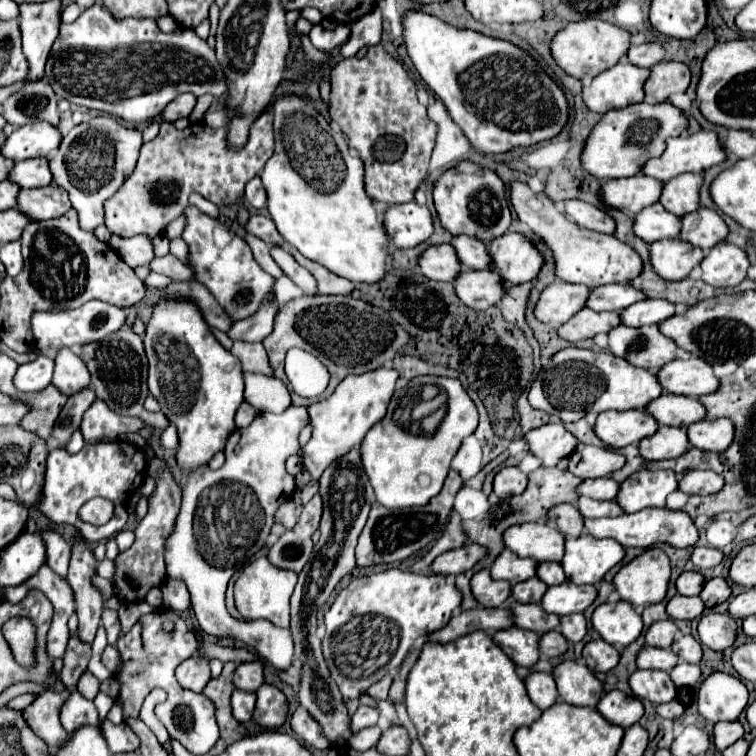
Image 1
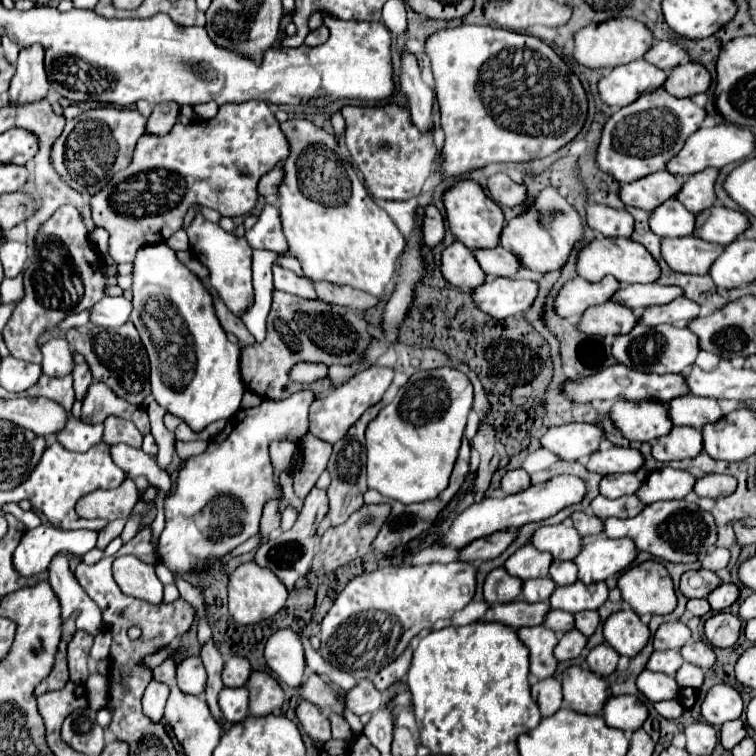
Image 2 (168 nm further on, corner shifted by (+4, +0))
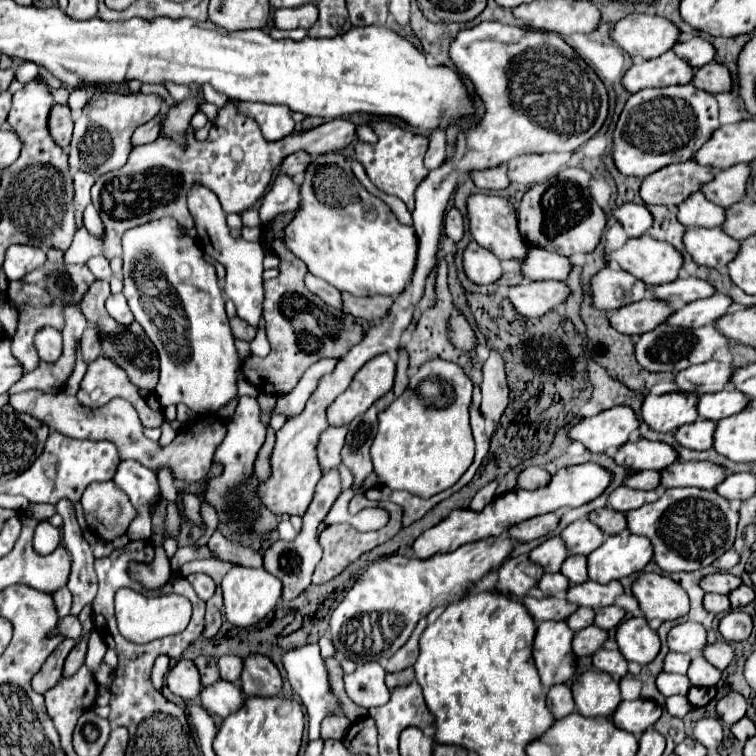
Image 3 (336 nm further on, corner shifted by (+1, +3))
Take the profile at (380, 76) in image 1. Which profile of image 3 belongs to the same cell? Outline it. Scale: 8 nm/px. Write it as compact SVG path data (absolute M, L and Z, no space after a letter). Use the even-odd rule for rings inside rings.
M375 122L371 124L373 130L377 132L379 136L379 142L377 144L357 144L355 148L355 160L363 164L369 180L385 194L391 194L391 196L397 196L399 200L405 202L405 206L411 208L415 206L415 190L417 186L427 178L427 168L423 166L423 156L427 152L427 146L429 146L429 140L425 136L419 136L419 134L413 134L393 122Z

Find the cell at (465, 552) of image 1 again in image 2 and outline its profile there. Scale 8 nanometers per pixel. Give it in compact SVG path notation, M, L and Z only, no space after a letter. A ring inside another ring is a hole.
M492 533L488 537L476 539L470 545L466 545L464 549L460 549L460 557L458 561L466 561L466 563L482 563L488 559L498 557L512 541L514 541L516 533Z

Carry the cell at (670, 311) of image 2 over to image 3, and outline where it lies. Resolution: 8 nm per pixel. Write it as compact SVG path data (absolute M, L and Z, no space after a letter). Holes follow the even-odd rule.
M715 294L715 296L707 298L707 300L695 300L695 302L683 306L681 310L677 310L671 316L669 324L685 326L685 328L697 328L697 326L713 324L721 316L725 316L731 306L733 306L733 300L729 296Z

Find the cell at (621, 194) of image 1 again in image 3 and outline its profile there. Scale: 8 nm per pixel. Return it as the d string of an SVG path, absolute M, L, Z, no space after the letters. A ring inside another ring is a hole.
M695 160L669 164L659 172L643 178L641 198L645 204L663 204L677 208L687 196L701 190L703 184L713 180L713 168L695 164Z

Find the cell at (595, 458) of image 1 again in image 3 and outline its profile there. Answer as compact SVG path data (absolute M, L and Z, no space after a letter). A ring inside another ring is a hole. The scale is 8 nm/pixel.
M639 431L631 433L625 446L619 448L615 454L615 462L631 468L633 472L639 470L663 470L677 462L677 452L673 446L665 442L651 442L642 438Z

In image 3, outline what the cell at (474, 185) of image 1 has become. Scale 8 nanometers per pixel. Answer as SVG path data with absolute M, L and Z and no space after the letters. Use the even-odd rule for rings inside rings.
M473 194L467 200L467 210L469 210L469 228L471 236L487 250L491 250L499 260L513 260L513 262L523 262L527 252L531 250L531 244L525 242L525 238L519 232L519 222L517 222L517 212L515 206L501 196L493 194Z

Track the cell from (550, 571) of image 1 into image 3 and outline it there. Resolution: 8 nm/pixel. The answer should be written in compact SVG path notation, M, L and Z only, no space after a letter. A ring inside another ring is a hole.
M579 554L569 556L563 562L561 572L569 576L571 584L583 584L589 578L589 574L587 574L587 556L579 556Z

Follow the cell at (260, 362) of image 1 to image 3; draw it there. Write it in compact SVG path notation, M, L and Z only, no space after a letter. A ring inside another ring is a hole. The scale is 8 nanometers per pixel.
M237 316L237 318L231 320L231 332L233 332L235 338L245 340L245 342L251 342L251 340L255 338L255 334L257 334L257 328L253 328L251 324L247 324L245 320L241 320L241 318Z

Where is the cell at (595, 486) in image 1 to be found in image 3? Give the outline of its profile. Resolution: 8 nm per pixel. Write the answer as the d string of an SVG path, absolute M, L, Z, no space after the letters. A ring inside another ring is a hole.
M643 470L643 472L633 472L631 476L627 476L627 484L631 488L639 488L639 490L657 490L661 486L661 472L655 470Z

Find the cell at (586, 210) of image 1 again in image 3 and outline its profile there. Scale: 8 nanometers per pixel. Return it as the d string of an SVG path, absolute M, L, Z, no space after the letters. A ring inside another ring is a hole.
M639 204L617 206L613 210L613 216L623 224L625 232L631 238L643 236L645 230L649 230L653 226L653 214L647 210L647 206L639 206Z

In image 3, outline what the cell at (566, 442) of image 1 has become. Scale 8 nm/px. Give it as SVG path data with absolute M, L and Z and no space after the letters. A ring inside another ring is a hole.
M613 406L597 416L591 416L591 418L585 418L581 420L577 426L573 426L569 430L569 438L571 440L577 440L577 442L583 442L591 452L605 452L605 454L615 454L631 436L631 432L639 430L639 418L637 414L633 412L633 408L629 406Z

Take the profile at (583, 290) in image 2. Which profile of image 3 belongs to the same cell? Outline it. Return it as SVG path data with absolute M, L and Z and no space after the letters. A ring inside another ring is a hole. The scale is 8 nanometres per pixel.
M607 266L597 272L591 280L593 304L603 310L615 310L645 298L645 282L637 280L633 274Z

